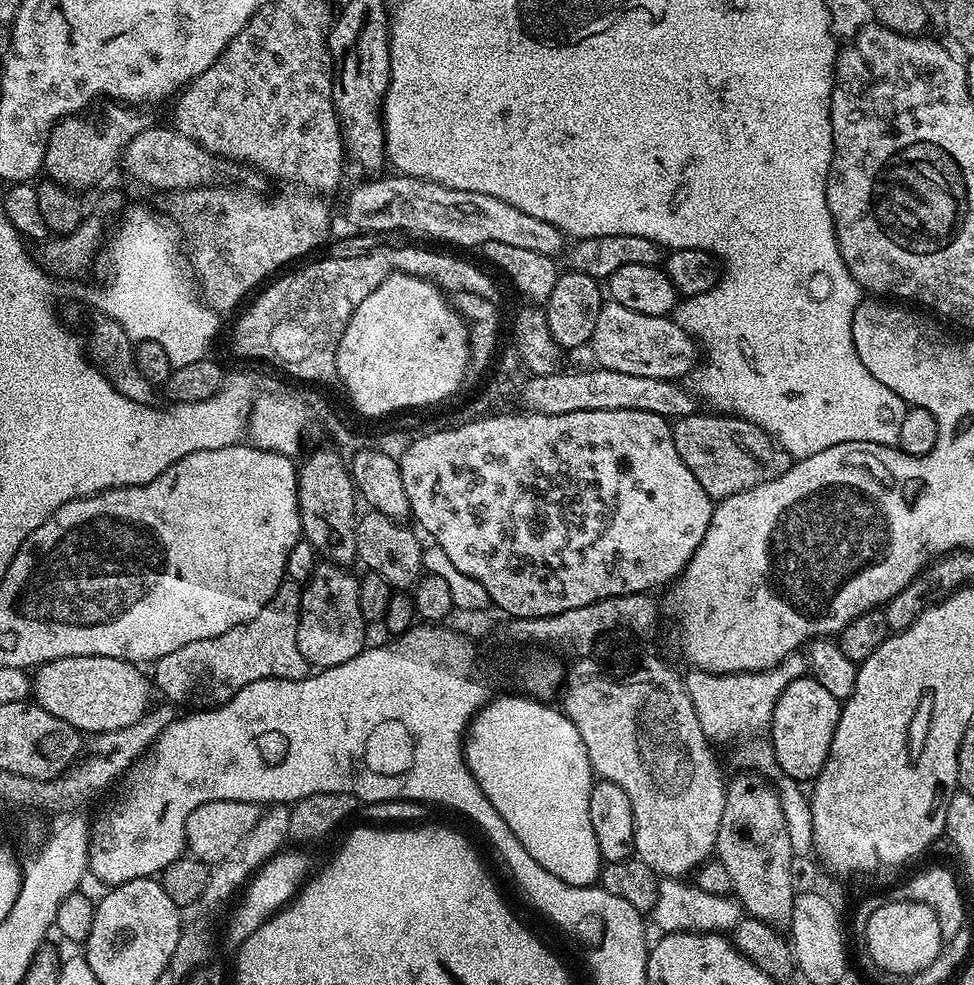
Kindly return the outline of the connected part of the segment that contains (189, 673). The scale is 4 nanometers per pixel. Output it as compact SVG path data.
M285 582L270 598L270 602L254 618L226 630L226 634L218 634L218 638L202 638L202 642L190 642L190 646L182 646L174 650L174 654L164 656L155 661L155 685L161 688L176 704L189 704L192 710L219 708L227 700L232 700L238 690L250 686L250 682L259 680L305 680L310 675L308 659L298 648L298 622L300 621L301 585Z

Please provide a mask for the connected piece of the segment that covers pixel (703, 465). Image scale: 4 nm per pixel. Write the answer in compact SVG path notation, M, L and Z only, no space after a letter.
M727 414L700 415L679 417L671 425L672 442L686 470L690 470L690 474L698 478L698 486L702 486L702 490L706 490L713 501L723 502L754 486L774 482L774 478L782 478L782 474L792 468L793 457L749 420Z

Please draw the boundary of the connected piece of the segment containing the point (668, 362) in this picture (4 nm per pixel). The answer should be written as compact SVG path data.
M611 302L601 303L598 322L594 322L591 348L596 355L595 363L599 367L618 370L622 374L676 380L697 367L697 341L693 340L686 330L682 330L682 326L678 326L675 319L638 314L638 310L626 310L626 306Z

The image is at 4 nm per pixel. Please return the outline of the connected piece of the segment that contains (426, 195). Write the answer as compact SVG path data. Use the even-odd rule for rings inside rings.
M396 174L396 184L400 184L400 200L408 200L408 204L400 204L400 216L404 216L404 224L408 224L409 237L429 236L444 244L472 250L486 242L506 242L506 246L519 246L522 250L553 258L565 251L565 233L550 226L550 222L534 218L534 214L526 214L490 194L454 190L432 180L414 180L403 174Z

